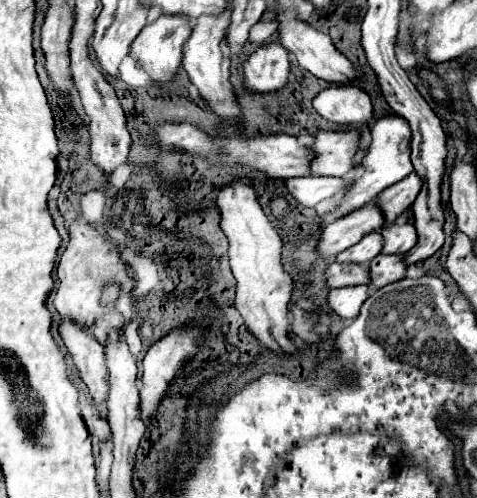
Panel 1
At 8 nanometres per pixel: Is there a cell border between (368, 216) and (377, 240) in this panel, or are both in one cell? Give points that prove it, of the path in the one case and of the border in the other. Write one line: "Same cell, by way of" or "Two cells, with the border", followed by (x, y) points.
Two cells, with the border (334, 257), (345, 251), (345, 249), (350, 249), (353, 245), (359, 243), (367, 233), (380, 230)

